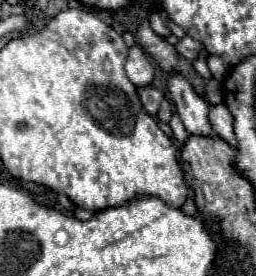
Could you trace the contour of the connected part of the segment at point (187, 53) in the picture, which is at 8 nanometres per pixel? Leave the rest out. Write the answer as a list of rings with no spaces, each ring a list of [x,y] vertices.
[[[191,37],[181,39],[181,41],[177,43],[177,47],[175,47],[177,53],[183,55],[183,57],[187,57],[187,59],[197,59],[201,48],[202,44],[199,43],[199,41],[195,41],[195,39],[191,39]]]

